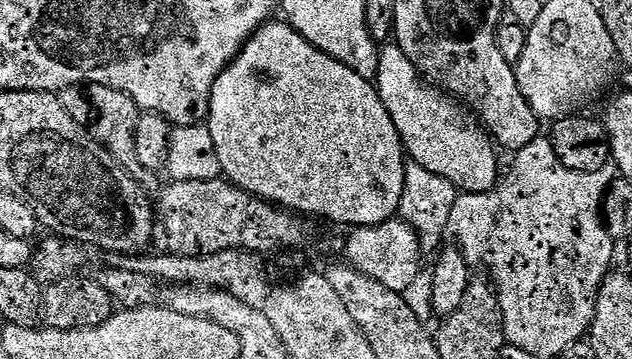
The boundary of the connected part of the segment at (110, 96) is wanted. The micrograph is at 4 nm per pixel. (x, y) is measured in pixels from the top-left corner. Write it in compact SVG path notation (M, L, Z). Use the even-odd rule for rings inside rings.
M79 83L59 92L59 97L66 113L74 117L74 121L88 134L88 138L107 149L131 173L132 178L139 179L140 188L149 197L159 196L162 183L156 180L159 179L157 172L146 170L138 161L138 149L134 149L134 137L142 112L129 95L106 85Z

